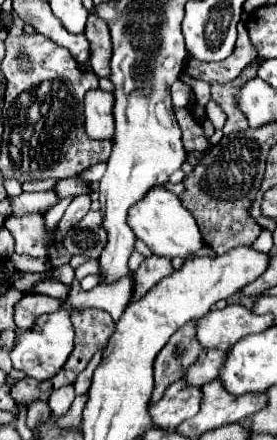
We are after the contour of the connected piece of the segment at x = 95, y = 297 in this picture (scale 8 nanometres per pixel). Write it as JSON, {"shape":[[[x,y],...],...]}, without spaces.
{"shape":[[[124,277],[112,285],[96,285],[92,291],[82,291],[76,281],[76,287],[72,287],[72,293],[68,297],[66,309],[68,307],[98,307],[108,311],[116,323],[130,301],[130,295],[132,295],[130,277]]]}

